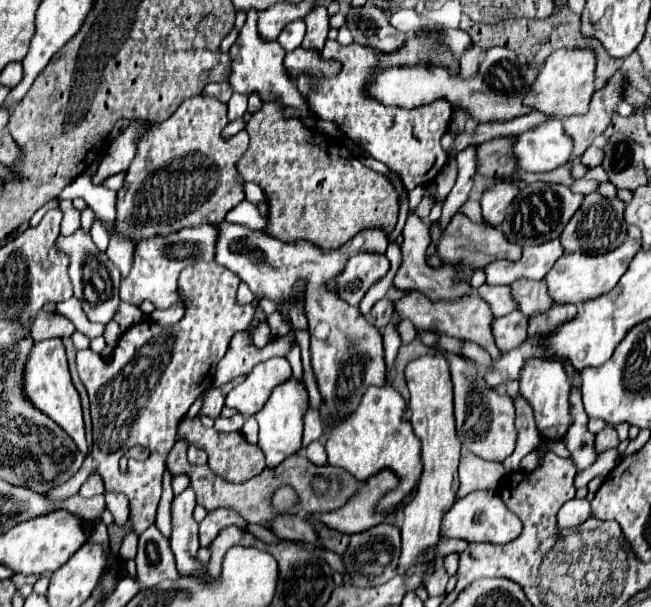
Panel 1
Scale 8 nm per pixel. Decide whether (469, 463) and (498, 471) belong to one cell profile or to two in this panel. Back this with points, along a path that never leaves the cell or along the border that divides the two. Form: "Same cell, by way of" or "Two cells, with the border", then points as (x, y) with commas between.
Same cell, by way of (481, 475)

